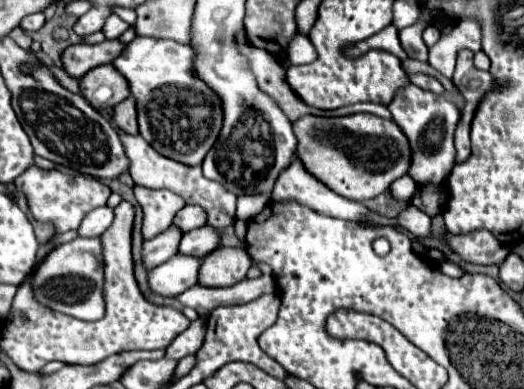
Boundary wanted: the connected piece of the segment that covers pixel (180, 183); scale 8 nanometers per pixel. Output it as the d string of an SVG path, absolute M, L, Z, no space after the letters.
M114 125L114 129L116 129L116 133L118 133L118 137L124 145L126 157L130 161L128 173L132 175L134 185L142 185L142 187L148 187L148 189L170 189L176 195L180 195L182 199L186 199L186 203L194 203L194 205L204 207L206 213L208 213L208 225L218 227L220 231L224 231L234 221L234 217L236 217L236 195L230 193L226 187L222 187L222 183L206 179L202 175L200 167L188 167L188 165L182 165L174 159L160 155L140 135L126 135L116 125Z

